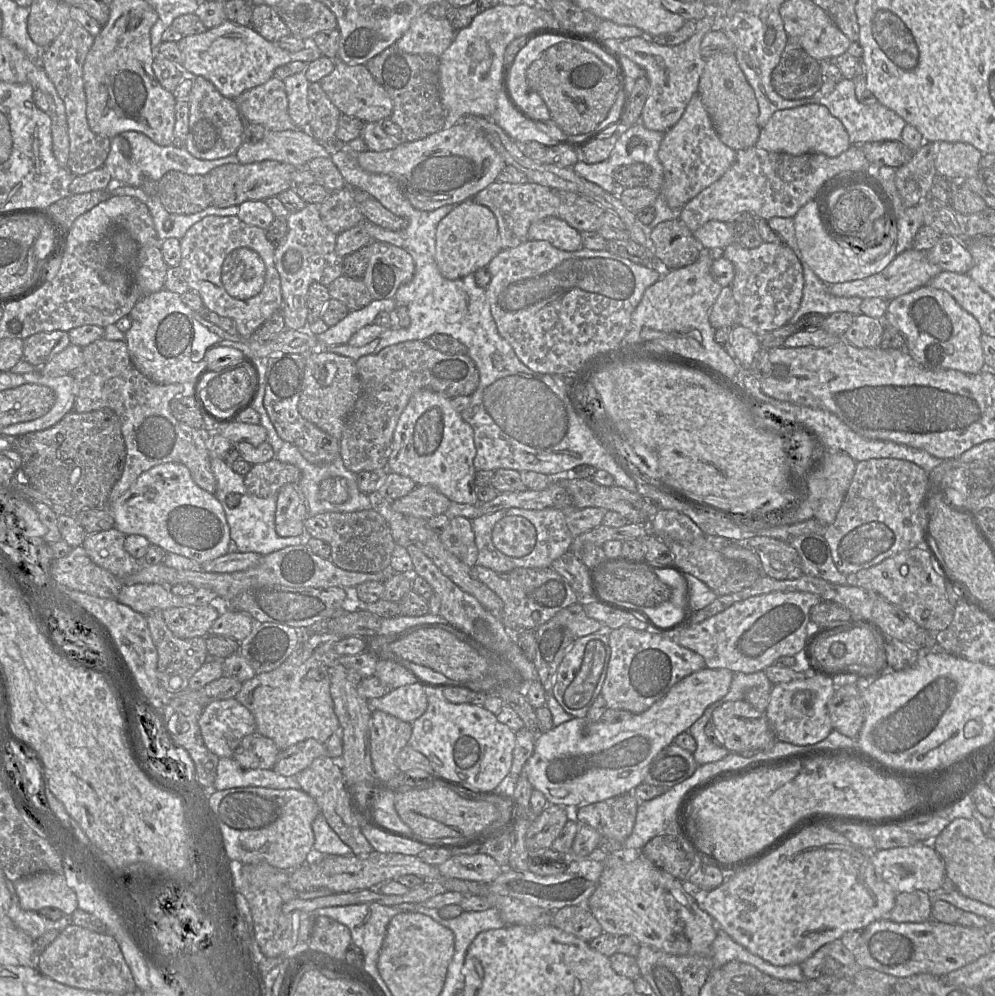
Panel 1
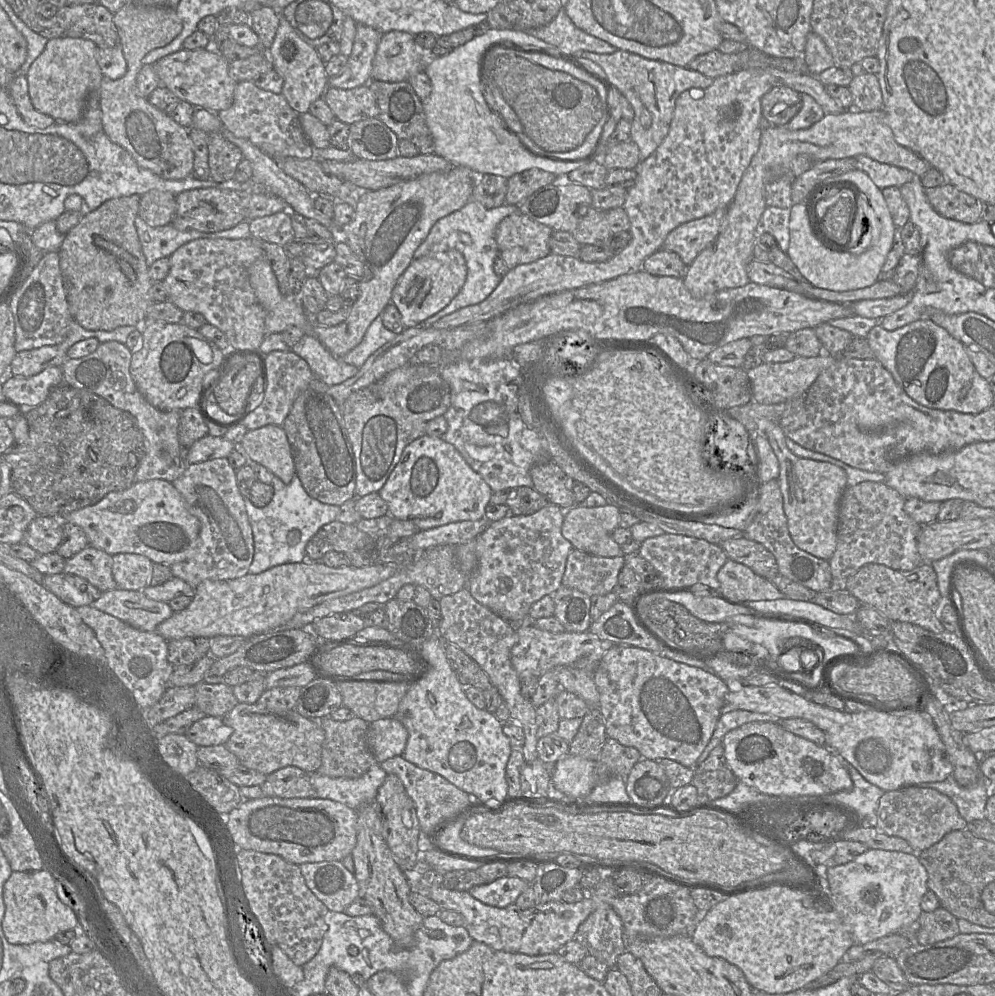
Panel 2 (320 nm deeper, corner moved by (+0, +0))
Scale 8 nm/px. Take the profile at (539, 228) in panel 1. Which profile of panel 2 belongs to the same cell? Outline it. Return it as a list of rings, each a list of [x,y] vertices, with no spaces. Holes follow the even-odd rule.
[[[519,211],[509,215],[496,228],[498,255],[508,269],[534,262],[548,255],[553,230]]]

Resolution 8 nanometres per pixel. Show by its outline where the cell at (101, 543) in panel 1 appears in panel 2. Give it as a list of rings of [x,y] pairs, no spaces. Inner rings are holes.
[[[88,545],[66,559],[63,573],[84,578],[100,591],[105,592],[117,588],[112,565],[113,557],[110,554]]]

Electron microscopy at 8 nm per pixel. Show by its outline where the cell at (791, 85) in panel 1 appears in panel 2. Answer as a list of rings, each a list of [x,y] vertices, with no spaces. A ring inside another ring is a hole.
[[[778,83],[761,98],[762,116],[771,126],[785,126],[801,109],[801,94]]]

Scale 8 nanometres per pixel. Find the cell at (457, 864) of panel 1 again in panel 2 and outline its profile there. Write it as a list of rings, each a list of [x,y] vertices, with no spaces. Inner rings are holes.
[[[505,876],[490,883],[474,886],[469,890],[469,893],[487,905],[504,908],[515,903],[518,896],[529,884],[519,877]]]

